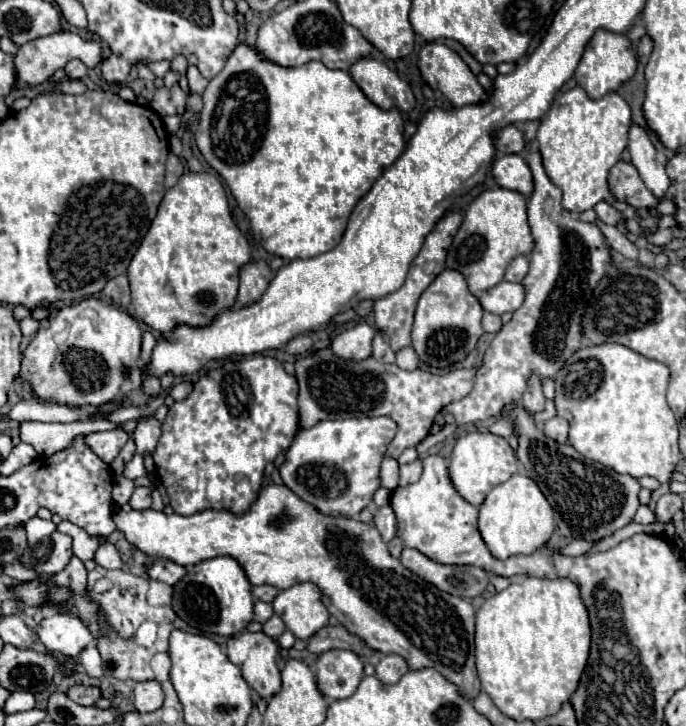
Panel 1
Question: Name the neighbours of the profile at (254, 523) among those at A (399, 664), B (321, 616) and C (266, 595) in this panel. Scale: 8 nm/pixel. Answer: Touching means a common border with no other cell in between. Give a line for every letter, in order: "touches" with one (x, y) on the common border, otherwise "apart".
A: touches (398, 655)
B: touches (316, 587)
C: touches (268, 585)

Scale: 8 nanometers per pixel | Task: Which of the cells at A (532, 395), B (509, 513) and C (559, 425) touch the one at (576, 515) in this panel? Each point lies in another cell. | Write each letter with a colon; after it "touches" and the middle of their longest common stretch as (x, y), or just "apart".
A: touches (526, 410)
B: touches (544, 497)
C: touches (550, 438)

